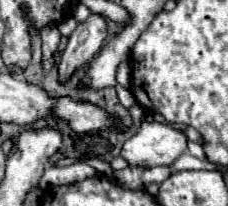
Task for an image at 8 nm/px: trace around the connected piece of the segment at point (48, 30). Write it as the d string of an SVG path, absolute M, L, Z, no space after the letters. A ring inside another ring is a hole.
M45 25L45 27L41 27L39 29L39 35L41 35L41 39L43 39L43 69L45 71L51 71L53 69L53 53L57 51L57 47L59 47L59 37L61 37L61 33L59 33L59 29L55 27L55 25Z

